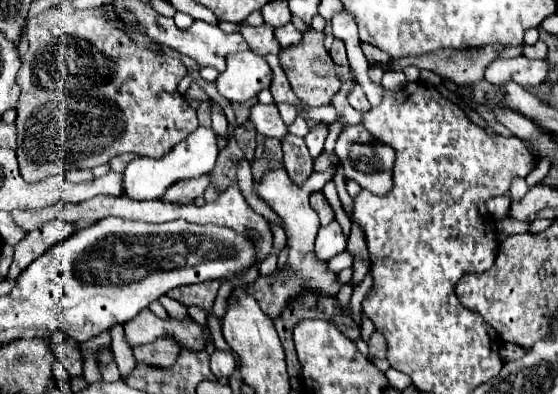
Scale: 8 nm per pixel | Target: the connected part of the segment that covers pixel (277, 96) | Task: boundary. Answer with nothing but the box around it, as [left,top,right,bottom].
[264,54,298,106]

